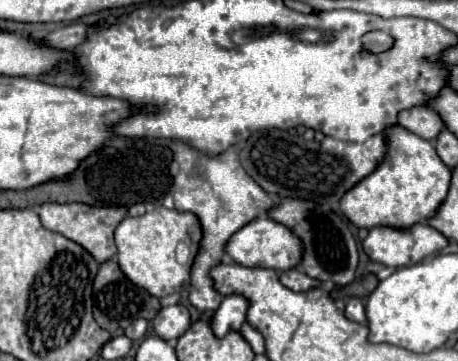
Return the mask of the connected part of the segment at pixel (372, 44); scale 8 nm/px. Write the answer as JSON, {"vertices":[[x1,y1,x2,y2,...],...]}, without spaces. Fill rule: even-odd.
{"vertices":[[367,32,361,38,363,42,363,52,371,52,371,54,381,54,385,50,391,50,395,44,395,38,391,34,381,34,381,32]]}

